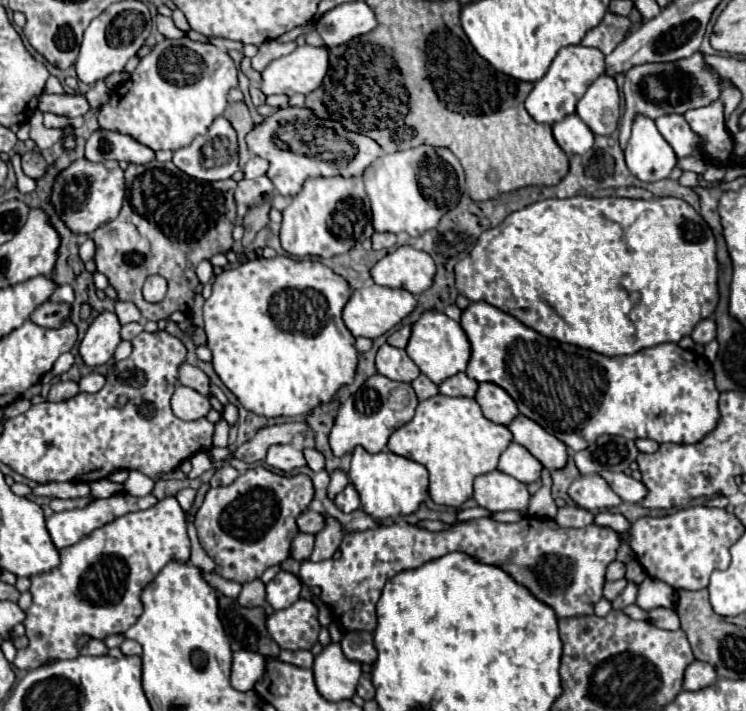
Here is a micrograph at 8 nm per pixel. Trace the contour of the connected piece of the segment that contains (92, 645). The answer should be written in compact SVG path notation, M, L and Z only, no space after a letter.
M91 638L81 650L79 650L79 654L89 654L89 656L103 656L103 654L107 654L107 646L101 642L101 640L95 640L95 638Z

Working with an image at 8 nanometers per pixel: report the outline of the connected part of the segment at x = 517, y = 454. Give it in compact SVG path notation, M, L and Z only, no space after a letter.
M511 442L501 454L497 468L523 484L531 484L539 480L543 464L535 456L531 456L531 452L525 450L521 444Z

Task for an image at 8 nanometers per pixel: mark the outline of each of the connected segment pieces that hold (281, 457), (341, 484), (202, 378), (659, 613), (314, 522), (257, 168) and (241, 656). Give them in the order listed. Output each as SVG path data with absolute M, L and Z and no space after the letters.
M277 444L277 446L271 446L269 452L267 452L267 458L265 462L277 470L283 470L283 472L289 472L293 468L299 468L299 466L305 466L305 456L301 450L293 448L291 444Z
M335 470L335 472L331 474L331 484L329 484L329 488L327 488L327 496L329 496L329 498L337 496L337 494L347 486L347 484L349 484L347 474L341 472L341 470Z
M183 362L179 366L179 376L177 376L179 384L189 386L193 390L197 390L203 396L209 396L209 378L205 376L205 372L201 372L197 366L191 366L187 362Z
M656 608L648 613L649 622L655 624L657 628L665 630L677 630L679 628L679 618L677 612L671 608Z
M305 510L299 518L297 518L297 526L301 532L309 532L309 534L317 534L319 530L323 530L325 526L325 516L321 512L315 510Z
M253 156L253 158L243 166L243 172L245 172L245 178L259 178L259 176L265 174L267 168L269 168L269 162L265 162L263 158Z
M239 650L233 654L233 670L231 670L231 686L235 690L251 690L257 682L263 680L267 666L267 658L257 652Z

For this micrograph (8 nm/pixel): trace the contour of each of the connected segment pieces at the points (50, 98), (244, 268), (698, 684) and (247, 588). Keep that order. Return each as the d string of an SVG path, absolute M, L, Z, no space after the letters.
M65 92L65 94L43 94L39 98L39 110L51 112L65 118L83 116L89 110L89 102L79 92Z
M287 256L255 258L255 260L249 260L249 262L241 264L241 266L237 266L237 268L221 272L213 282L211 298L205 300L205 306L203 306L207 346L209 346L211 354L213 354L213 368L219 374L221 382L239 398L239 402L247 410L251 410L255 414L261 414L261 416L267 416L267 418L299 416L299 414L311 412L319 404L329 402L341 386L353 382L355 368L357 368L357 358L359 358L359 354L355 350L355 338L353 338L353 334L347 330L347 326L341 320L341 310L343 310L345 302L349 300L349 296L351 296L351 288L347 284L347 280L337 276L331 268L323 266L319 260L293 260L293 258L287 258Z
M695 660L695 662L689 664L687 670L685 670L683 688L685 688L685 690L701 690L701 688L705 688L705 686L711 686L715 680L717 680L717 674L715 674L713 666L707 664L707 662Z
M253 580L247 582L237 598L241 602L241 606L263 606L265 604L265 584L261 580Z

